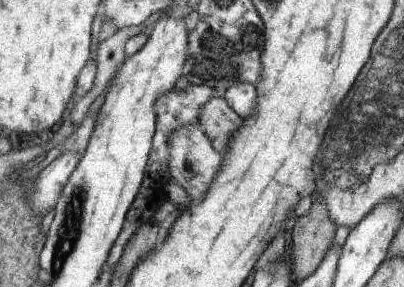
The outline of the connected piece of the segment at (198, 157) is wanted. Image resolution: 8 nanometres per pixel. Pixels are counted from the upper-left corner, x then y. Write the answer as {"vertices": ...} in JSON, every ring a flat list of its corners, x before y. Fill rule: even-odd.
{"vertices":[[200,124,180,126,171,137,169,168,173,179,177,181,195,202,202,202,211,188,216,174,222,168,224,155,212,145,207,133]]}

